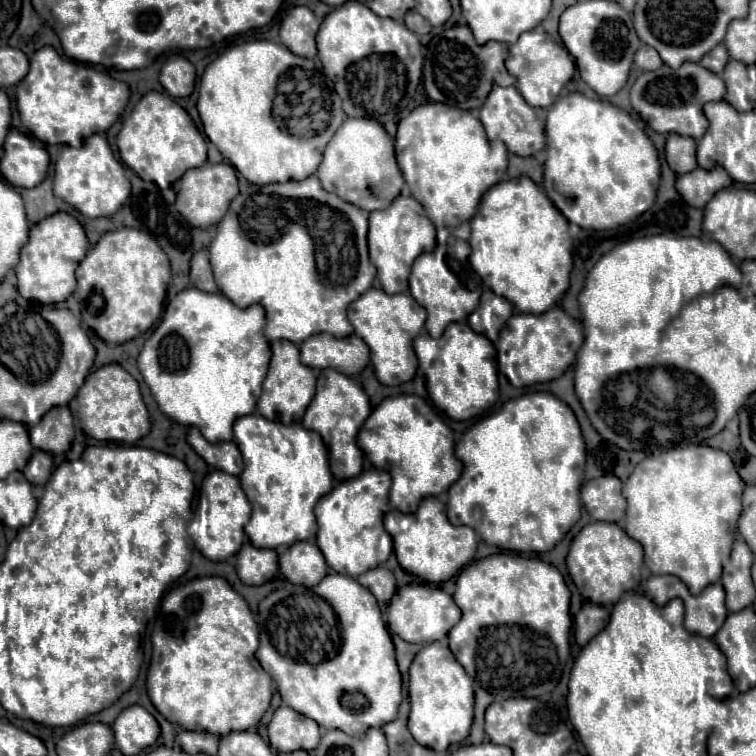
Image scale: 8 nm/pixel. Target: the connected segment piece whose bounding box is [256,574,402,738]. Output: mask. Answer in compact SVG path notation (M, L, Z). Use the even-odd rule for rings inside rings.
M328 574L312 590L321 598L326 598L340 618L344 646L340 648L336 658L314 666L308 662L294 662L290 656L282 656L274 648L268 633L260 633L256 658L276 682L286 706L316 720L322 728L338 728L354 738L362 738L368 728L384 726L398 716L398 706L402 702L402 674L396 664L392 638L382 620L376 598L354 578L344 574ZM348 692L364 694L370 706L362 712L352 712L350 708L342 706L340 698Z

